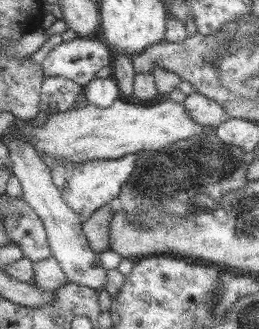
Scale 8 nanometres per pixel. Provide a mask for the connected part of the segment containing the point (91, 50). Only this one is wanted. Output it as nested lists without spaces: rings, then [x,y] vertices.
[[[99,37],[73,38],[61,42],[47,53],[41,62],[48,77],[62,76],[84,87],[103,66],[111,65],[112,54]]]

